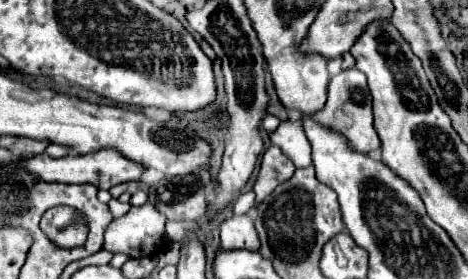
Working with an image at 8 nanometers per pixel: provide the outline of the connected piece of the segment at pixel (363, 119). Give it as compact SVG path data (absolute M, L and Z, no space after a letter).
M355 67L341 71L339 75L335 75L329 81L327 107L323 111L315 113L313 121L321 123L323 127L329 127L329 129L337 131L339 135L343 135L347 139L349 147L353 147L355 151L371 153L381 145L379 137L373 129L373 109L371 109L371 93L369 93L369 87L367 87L367 79Z

